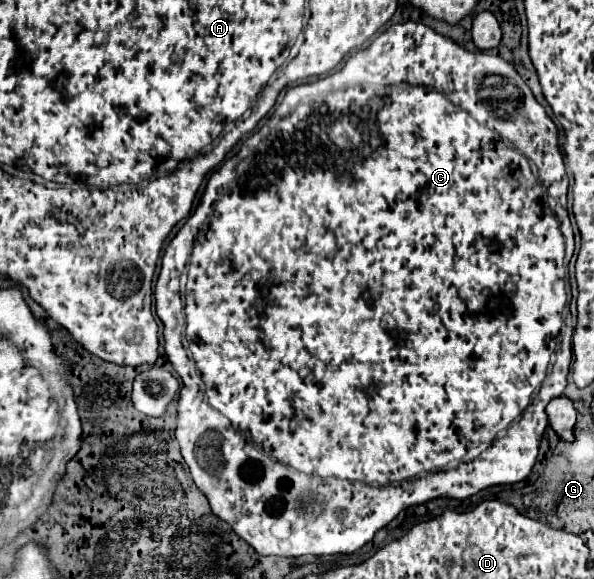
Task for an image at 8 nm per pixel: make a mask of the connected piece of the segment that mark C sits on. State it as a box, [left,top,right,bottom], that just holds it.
[155,22,575,556]

